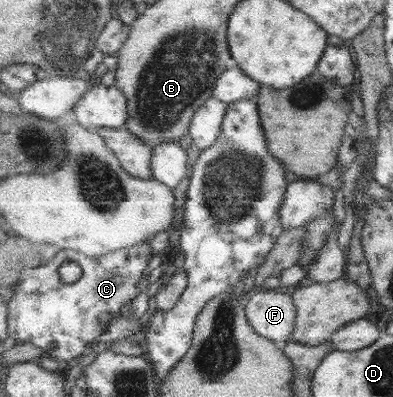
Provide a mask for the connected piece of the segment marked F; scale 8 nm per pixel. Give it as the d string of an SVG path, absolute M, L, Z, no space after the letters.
M291 290L256 292L245 305L249 322L259 334L272 341L289 342L297 323L297 305Z

